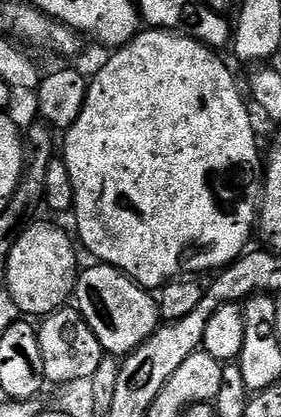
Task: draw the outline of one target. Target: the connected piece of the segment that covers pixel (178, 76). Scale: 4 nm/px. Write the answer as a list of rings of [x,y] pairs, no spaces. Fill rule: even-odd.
[[[147,28],[147,29],[144,29],[144,30],[143,30],[143,31],[142,31],[142,32],[140,32],[140,33],[138,33],[138,34],[136,34],[136,35],[135,35],[135,37],[134,37],[134,38],[132,38],[132,39],[131,39],[131,41],[129,41],[129,42],[127,42],[127,43],[125,43],[125,44],[124,44],[124,45],[123,45],[123,46],[121,46],[121,47],[118,47],[118,49],[116,49],[116,50],[115,50],[115,51],[114,51],[114,53],[112,53],[112,54],[115,54],[115,55],[113,55],[113,56],[112,56],[112,58],[111,58],[111,59],[109,59],[109,60],[108,60],[108,62],[107,62],[107,63],[105,63],[105,64],[104,64],[104,66],[103,66],[103,67],[101,67],[101,68],[100,68],[100,70],[99,70],[99,71],[97,71],[97,72],[96,72],[96,74],[95,74],[95,78],[94,78],[94,74],[93,74],[93,77],[92,77],[92,78],[91,78],[91,79],[90,79],[90,82],[89,82],[89,85],[88,85],[88,87],[87,87],[87,99],[86,99],[86,100],[85,100],[85,108],[81,108],[81,116],[77,116],[77,124],[73,124],[73,125],[72,125],[72,126],[71,126],[71,127],[70,127],[70,128],[69,128],[69,129],[68,129],[68,130],[66,130],[66,131],[65,131],[65,137],[64,137],[64,138],[67,138],[67,139],[65,139],[65,140],[64,140],[64,142],[63,142],[63,139],[62,139],[62,142],[61,142],[61,157],[62,157],[62,159],[63,159],[63,162],[64,162],[64,163],[65,163],[65,165],[67,165],[67,167],[68,167],[68,168],[69,168],[69,180],[73,180],[73,192],[74,192],[74,193],[75,193],[75,205],[74,205],[74,207],[73,207],[73,215],[74,215],[74,214],[75,214],[75,226],[76,226],[76,228],[77,228],[77,229],[79,229],[79,238],[80,238],[80,239],[79,239],[79,238],[78,238],[78,241],[79,241],[79,242],[80,242],[80,243],[81,243],[81,246],[82,246],[82,242],[81,242],[81,241],[83,241],[83,246],[84,246],[84,248],[85,248],[85,249],[87,249],[87,250],[88,250],[88,252],[89,252],[89,253],[91,253],[91,254],[92,254],[92,256],[93,256],[93,257],[95,257],[95,258],[92,258],[92,259],[95,259],[95,260],[98,260],[98,261],[99,261],[99,262],[100,262],[100,263],[103,263],[103,264],[106,264],[106,265],[108,265],[108,266],[115,266],[115,267],[117,267],[117,268],[118,268],[118,269],[119,269],[119,271],[120,271],[120,272],[121,272],[121,273],[122,273],[122,274],[126,274],[126,275],[127,275],[127,277],[128,277],[128,278],[131,278],[131,279],[132,279],[132,280],[133,280],[133,281],[134,281],[134,282],[136,282],[136,284],[137,284],[137,285],[139,285],[139,286],[141,286],[141,287],[143,287],[143,289],[144,289],[144,290],[146,290],[146,291],[148,291],[148,292],[155,292],[155,291],[158,291],[158,290],[159,290],[159,289],[160,289],[160,288],[161,288],[161,287],[163,287],[163,285],[165,285],[165,283],[166,283],[166,282],[174,282],[174,281],[176,281],[176,279],[178,279],[178,278],[179,278],[179,277],[180,277],[180,274],[181,274],[181,271],[179,271],[179,269],[181,269],[181,268],[182,268],[182,266],[188,266],[188,268],[189,268],[189,269],[191,269],[191,270],[188,270],[188,271],[191,271],[191,272],[199,272],[199,271],[195,271],[195,270],[211,270],[211,271],[210,271],[210,272],[215,272],[215,271],[218,271],[218,270],[219,270],[219,269],[220,269],[220,268],[222,268],[222,267],[225,267],[225,266],[230,266],[230,265],[231,265],[231,263],[232,263],[232,262],[234,262],[234,261],[235,261],[235,259],[236,259],[236,258],[238,258],[238,257],[239,257],[239,255],[240,255],[240,254],[242,254],[242,253],[244,253],[244,251],[246,251],[246,250],[247,250],[247,249],[248,249],[248,246],[249,246],[249,243],[247,243],[247,241],[249,241],[249,240],[250,240],[250,238],[251,238],[251,230],[252,230],[252,234],[253,234],[253,231],[254,231],[254,230],[255,230],[255,229],[256,229],[256,226],[257,226],[257,183],[258,183],[258,182],[259,182],[259,181],[260,181],[260,178],[261,178],[261,174],[260,174],[260,170],[261,170],[261,154],[260,154],[260,158],[259,158],[259,142],[258,142],[258,140],[257,140],[257,139],[255,139],[255,126],[254,126],[254,124],[253,124],[253,123],[251,123],[251,114],[250,114],[250,112],[249,112],[249,111],[247,111],[247,106],[248,106],[248,103],[247,103],[247,102],[246,102],[246,101],[245,101],[245,94],[244,94],[244,91],[243,91],[243,94],[242,94],[242,92],[241,92],[241,91],[239,91],[239,86],[238,86],[238,84],[237,84],[237,83],[235,83],[235,78],[234,78],[234,76],[233,76],[233,75],[231,75],[231,70],[230,70],[230,68],[229,68],[229,67],[227,67],[227,66],[226,66],[226,64],[225,64],[225,63],[223,63],[223,62],[222,62],[222,60],[221,60],[221,59],[219,59],[219,58],[218,58],[218,56],[217,56],[217,55],[215,55],[215,54],[218,54],[218,53],[216,53],[216,51],[215,51],[215,50],[214,50],[214,49],[212,49],[212,47],[210,47],[210,46],[206,46],[206,44],[205,44],[205,43],[204,43],[204,42],[198,42],[198,40],[196,40],[196,38],[186,38],[186,37],[185,37],[185,36],[181,36],[181,35],[180,35],[180,34],[172,34],[172,33],[171,33],[171,31],[169,31],[169,30],[152,30],[152,29],[150,29],[150,28]]]

